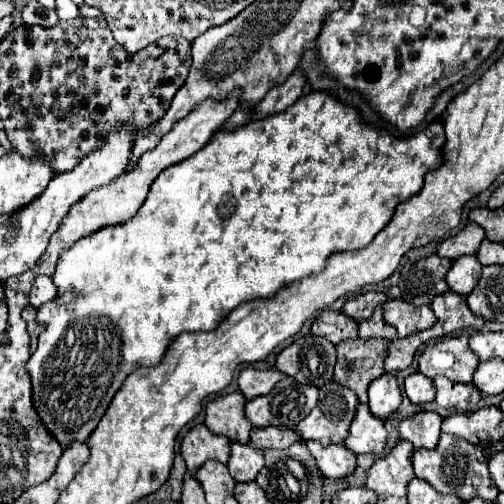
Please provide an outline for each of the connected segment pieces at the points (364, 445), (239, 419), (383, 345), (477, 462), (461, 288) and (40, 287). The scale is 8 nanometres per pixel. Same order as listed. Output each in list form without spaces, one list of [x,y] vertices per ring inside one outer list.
[[[359,405],[343,445],[355,455],[361,455],[361,453],[379,455],[385,449],[385,441],[387,441],[387,433],[385,433],[383,421],[373,417],[367,405]]]
[[[241,391],[229,393],[229,395],[219,395],[217,399],[209,401],[205,405],[205,425],[217,433],[225,435],[231,441],[237,443],[249,443],[249,433],[253,425],[247,421],[245,413],[245,397]]]
[[[355,339],[337,343],[335,379],[367,403],[367,385],[381,377],[383,359],[389,353],[389,339]]]
[[[443,433],[439,439],[439,445],[433,451],[427,451],[427,449],[415,451],[413,469],[415,469],[415,477],[427,481],[439,493],[457,495],[463,501],[471,501],[475,497],[479,497],[483,501],[493,501],[499,495],[499,489],[493,483],[491,473],[487,469],[483,449],[477,449],[475,445],[471,445],[465,439],[455,437],[455,435]]]
[[[463,255],[453,261],[445,281],[451,291],[467,297],[471,293],[471,289],[477,285],[477,281],[481,277],[481,269],[483,269],[483,265],[479,263],[479,259],[475,255]]]
[[[47,275],[37,277],[35,283],[33,283],[33,289],[31,289],[31,299],[29,299],[31,305],[41,307],[43,303],[47,303],[55,297],[57,297],[57,285],[53,283],[53,279],[47,277]]]

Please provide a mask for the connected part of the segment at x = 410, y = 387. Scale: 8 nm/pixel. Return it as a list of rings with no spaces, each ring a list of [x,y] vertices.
[[[413,373],[403,381],[405,387],[405,395],[409,397],[411,403],[421,405],[421,403],[431,403],[435,399],[435,389],[433,389],[433,381],[427,379],[421,373]]]

